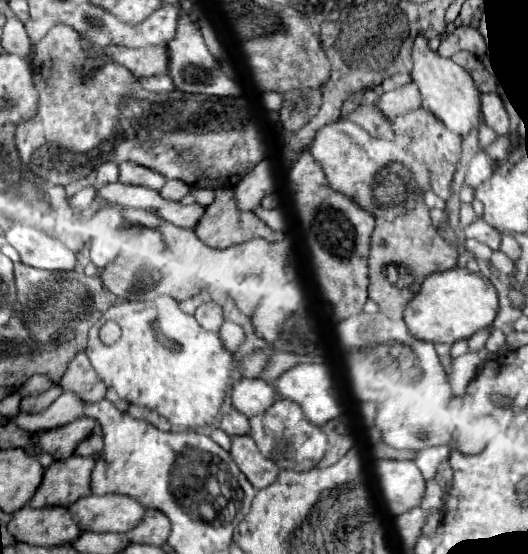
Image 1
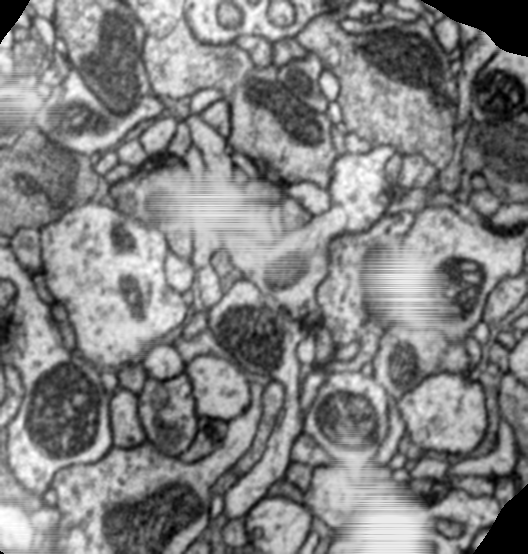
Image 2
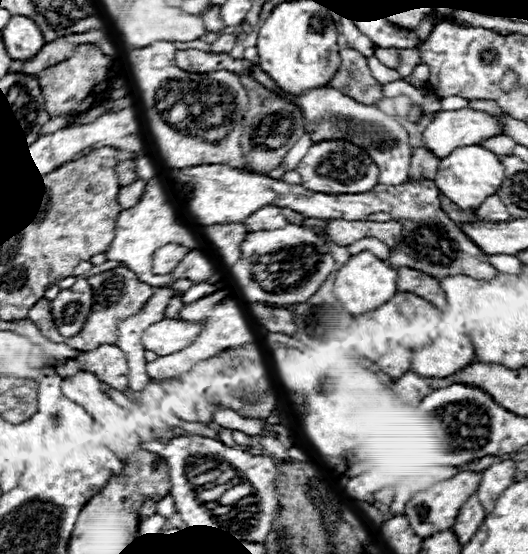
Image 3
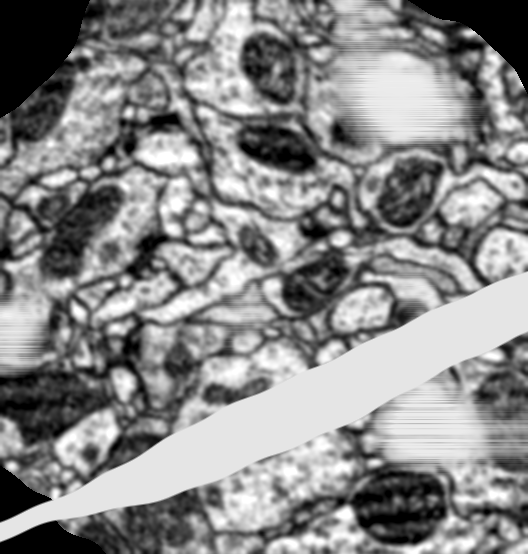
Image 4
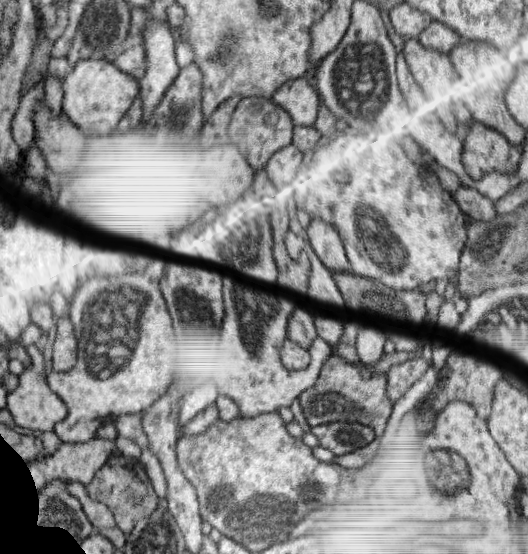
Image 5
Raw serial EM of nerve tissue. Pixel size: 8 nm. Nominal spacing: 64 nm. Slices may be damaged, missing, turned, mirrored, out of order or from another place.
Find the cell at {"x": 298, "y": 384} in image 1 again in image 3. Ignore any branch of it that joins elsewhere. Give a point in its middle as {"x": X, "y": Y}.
{"x": 363, "y": 283}

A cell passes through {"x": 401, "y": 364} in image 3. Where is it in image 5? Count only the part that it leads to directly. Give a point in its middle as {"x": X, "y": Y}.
{"x": 306, "y": 137}

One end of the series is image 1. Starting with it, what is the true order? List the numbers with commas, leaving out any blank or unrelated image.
1, 4, 2, 5, 3

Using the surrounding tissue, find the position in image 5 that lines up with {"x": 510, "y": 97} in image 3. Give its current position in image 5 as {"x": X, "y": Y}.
{"x": 3, "y": 72}

